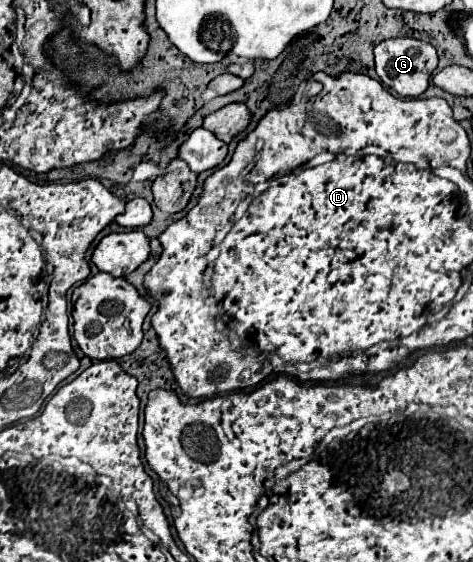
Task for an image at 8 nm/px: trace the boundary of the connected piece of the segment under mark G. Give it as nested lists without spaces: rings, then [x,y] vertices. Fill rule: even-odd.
[[[391,38],[375,46],[375,72],[379,80],[403,98],[421,96],[429,88],[429,82],[433,72],[437,70],[437,64],[439,64],[439,58],[435,48],[415,38]]]

